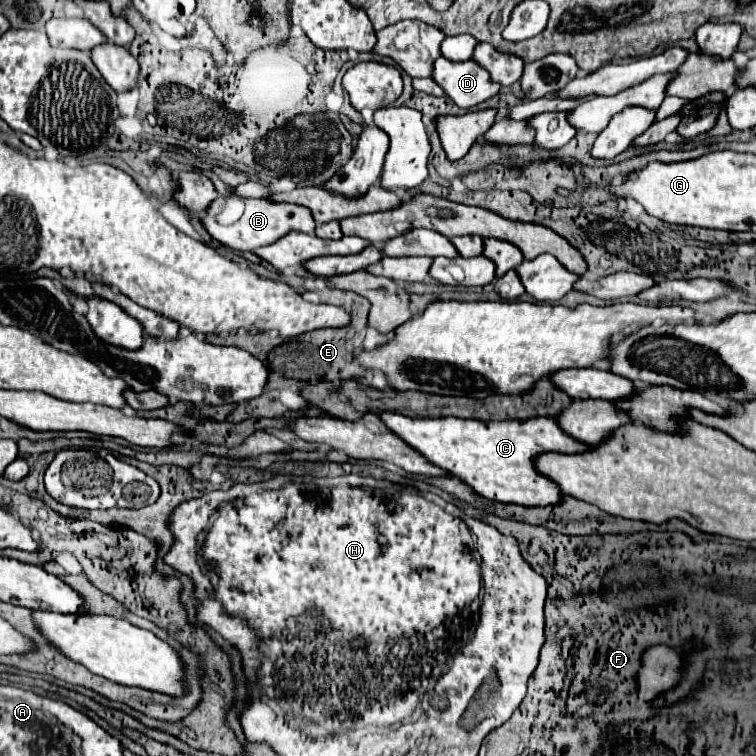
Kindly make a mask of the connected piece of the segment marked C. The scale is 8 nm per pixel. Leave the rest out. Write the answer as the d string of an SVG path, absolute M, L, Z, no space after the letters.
M383 411L377 413L383 425L403 439L409 447L421 453L429 463L445 469L451 477L467 483L477 495L517 505L551 505L557 503L561 493L559 487L547 477L539 475L533 467L533 457L545 451L579 453L585 451L585 443L565 439L551 417L531 417L525 421L477 421L459 417L437 417L437 419L411 419L399 413Z

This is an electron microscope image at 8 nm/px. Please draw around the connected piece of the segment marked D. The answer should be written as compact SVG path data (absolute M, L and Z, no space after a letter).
M441 57L433 65L433 79L455 101L455 105L465 109L495 97L501 89L501 85L473 59L455 63Z

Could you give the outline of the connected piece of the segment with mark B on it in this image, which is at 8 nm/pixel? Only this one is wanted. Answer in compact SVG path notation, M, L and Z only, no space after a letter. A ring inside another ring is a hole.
M217 197L215 203L211 203L209 213L203 217L203 225L223 245L237 249L237 251L255 251L257 247L269 245L277 241L279 237L287 235L289 231L301 231L301 233L313 233L317 223L307 207L301 205L291 205L291 203L271 203L267 199L241 199L241 197ZM231 201L241 203L239 205L229 205Z

